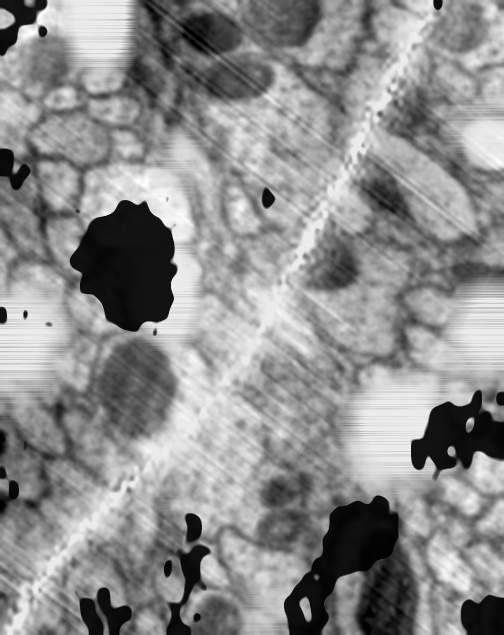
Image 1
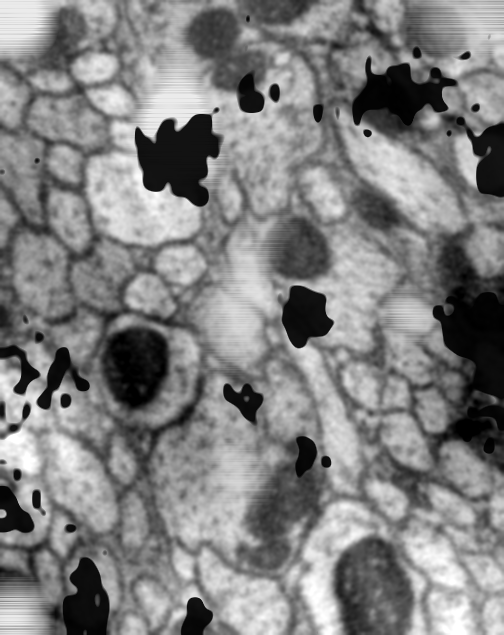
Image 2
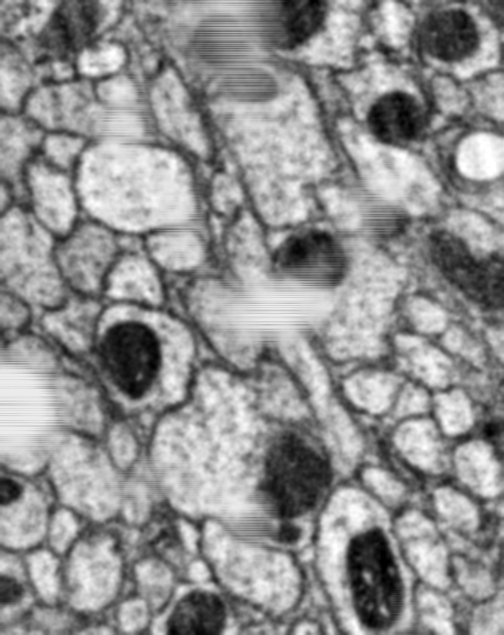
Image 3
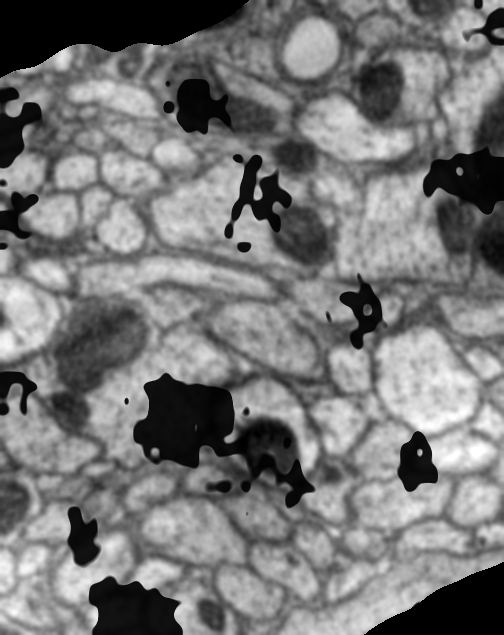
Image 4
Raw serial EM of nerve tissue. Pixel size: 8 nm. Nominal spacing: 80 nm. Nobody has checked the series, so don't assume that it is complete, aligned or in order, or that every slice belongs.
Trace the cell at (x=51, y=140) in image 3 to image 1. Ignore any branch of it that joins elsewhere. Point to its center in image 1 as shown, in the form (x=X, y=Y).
(x=61, y=183)

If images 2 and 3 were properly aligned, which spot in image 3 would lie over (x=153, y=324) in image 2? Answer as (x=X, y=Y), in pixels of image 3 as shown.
(x=148, y=318)

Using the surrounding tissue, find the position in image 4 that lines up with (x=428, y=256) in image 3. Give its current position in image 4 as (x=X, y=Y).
(x=240, y=134)

